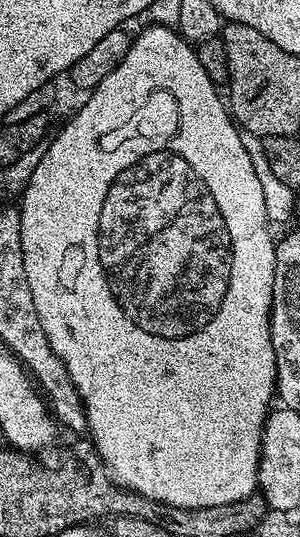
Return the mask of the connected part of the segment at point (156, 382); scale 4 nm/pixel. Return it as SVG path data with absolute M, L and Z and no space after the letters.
M149 25L149 26L146 26L146 28L147 28L147 29L146 29L146 31L145 31L145 32L143 32L143 33L142 33L142 35L141 35L141 36L139 36L139 37L138 37L138 39L137 39L137 36L136 36L136 38L134 38L134 39L133 39L133 40L132 40L132 42L130 42L130 45L129 45L129 48L128 48L128 49L127 49L127 57L123 57L123 61L119 61L119 65L118 65L118 66L117 66L117 67L116 67L116 68L115 68L115 69L111 69L111 73L107 73L107 77L103 77L103 81L99 81L99 85L98 85L98 86L97 86L97 87L96 87L96 88L95 88L95 90L94 90L94 91L91 91L91 92L88 92L88 95L87 95L87 98L86 98L86 99L89 99L89 100L87 100L87 101L86 101L86 103L85 103L85 104L83 104L83 105L82 105L82 107L81 107L81 108L79 108L79 109L78 109L78 111L77 111L77 112L75 112L75 113L74 113L74 115L73 115L73 116L71 116L71 117L70 117L70 119L69 119L69 120L67 120L67 121L66 121L66 123L65 123L65 128L63 128L63 129L62 129L62 131L61 131L61 132L59 132L59 133L58 133L58 135L57 135L57 136L55 136L55 135L56 135L56 134L54 134L54 135L53 135L53 136L52 136L52 138L50 138L50 139L49 139L49 140L48 140L48 143L47 143L47 146L46 146L46 147L45 147L45 152L44 152L44 153L43 153L43 157L42 157L42 158L41 158L41 160L40 160L40 161L39 161L39 165L35 165L35 169L34 169L34 170L33 170L33 172L32 172L32 173L31 173L31 177L30 177L30 178L29 178L29 183L28 183L28 185L26 185L26 187L25 187L25 190L24 190L24 191L22 191L22 192L21 192L21 194L20 194L20 196L19 196L19 210L20 210L20 213L21 213L21 240L22 240L22 241L23 241L23 249L22 249L22 250L21 250L21 252L22 252L22 253L23 253L23 270L25 270L25 271L26 271L26 273L27 273L27 285L28 285L28 286L29 286L29 288L30 288L30 289L31 289L31 301L35 301L35 313L39 313L39 325L43 325L43 333L47 333L47 341L48 341L48 342L49 342L49 344L50 344L50 345L51 345L51 349L52 349L52 350L53 350L53 352L54 352L54 353L56 353L56 355L57 355L57 356L59 356L59 358L61 358L61 360L62 360L62 361L63 361L63 365L67 365L67 373L71 373L71 381L72 381L72 382L73 382L73 384L74 384L74 385L75 385L75 389L76 389L76 390L77 390L77 395L78 395L78 397L80 397L80 398L81 398L81 402L82 402L82 403L84 403L84 405L85 405L85 422L86 422L86 424L87 424L87 435L88 435L88 438L89 438L89 439L90 439L90 440L91 440L91 442L92 442L92 444L93 444L93 446L94 446L94 447L96 447L96 448L97 448L97 452L98 452L98 453L99 453L99 457L100 457L100 458L101 458L101 459L102 459L102 460L103 460L103 462L105 462L105 468L107 468L107 470L108 470L108 471L109 471L109 474L110 474L110 475L112 475L112 476L113 476L113 481L114 481L114 483L117 483L117 484L118 484L118 485L120 485L120 487L126 487L126 488L127 488L127 489L128 489L128 491L134 491L134 492L135 492L135 493L139 493L139 494L140 494L140 495L142 495L142 496L143 496L143 497L147 497L147 498L148 498L148 499L150 499L150 500L151 500L151 501L155 501L155 502L156 502L156 503L166 503L166 504L167 504L167 505L175 505L175 506L176 506L176 507L206 507L206 506L207 506L207 505L227 505L227 504L228 504L228 503L232 503L232 502L233 502L233 500L234 500L234 499L245 499L245 498L246 498L246 497L247 497L247 496L248 496L248 495L252 495L252 494L254 494L254 492L256 492L256 491L257 491L257 490L258 490L258 486L257 486L257 466L258 466L258 465L259 465L259 459L260 459L260 457L261 457L261 434L262 434L262 433L263 433L263 431L264 431L264 429L265 429L265 421L266 421L266 419L268 419L268 418L269 418L269 412L270 412L270 410L271 410L271 404L269 404L269 402L271 402L271 401L272 401L272 402L274 402L274 399L275 399L275 388L276 388L276 386L277 386L277 362L276 362L276 361L275 361L275 349L274 349L274 348L273 348L273 346L272 346L272 345L271 345L271 329L270 329L270 328L269 328L269 312L270 312L270 311L272 311L272 309L273 309L273 282L274 282L274 281L275 281L275 253L276 253L276 252L277 252L277 249L276 249L276 246L275 246L275 235L272 235L272 233L271 233L271 232L269 232L269 230L271 230L271 224L270 224L270 221L269 221L269 219L268 219L268 217L267 217L267 209L266 209L266 208L265 208L265 207L264 207L264 199L263 199L263 188L262 188L262 186L261 186L261 184L260 184L260 183L259 183L259 176L258 176L258 174L257 174L257 172L256 172L256 171L255 171L255 165L253 165L253 164L252 164L252 159L253 159L253 155L252 155L252 154L251 154L251 151L248 151L248 149L247 149L247 148L245 148L245 143L244 143L244 141L243 141L243 140L241 140L241 138L243 138L243 135L242 135L242 132L241 132L241 131L240 131L240 130L239 130L239 128L238 128L238 126L237 126L237 124L236 124L236 122L235 122L235 120L234 120L234 118L233 118L233 116L232 116L232 115L230 115L230 114L229 114L229 109L228 109L228 106L227 106L227 103L226 103L226 100L225 100L225 99L224 99L224 98L223 98L223 95L222 95L222 92L221 92L221 91L220 91L220 90L219 90L219 87L218 87L218 86L217 86L217 85L216 85L216 84L214 84L214 83L213 83L213 82L212 82L212 81L211 81L211 79L210 79L210 77L208 77L208 79L205 79L205 66L206 66L206 64L205 64L205 63L204 63L204 62L203 62L203 60L201 60L201 59L200 59L200 57L199 57L199 56L197 56L197 55L196 55L196 53L195 53L195 52L193 52L193 51L196 51L196 50L195 50L195 47L194 47L194 44L191 44L191 43L188 43L188 42L187 42L187 41L186 41L186 39L184 39L184 37L183 37L183 36L182 36L182 35L181 35L181 34L179 34L179 33L178 33L178 32L177 32L177 31L176 31L176 30L174 30L174 28L172 28L172 27L159 27L159 26L156 26L156 25Z

